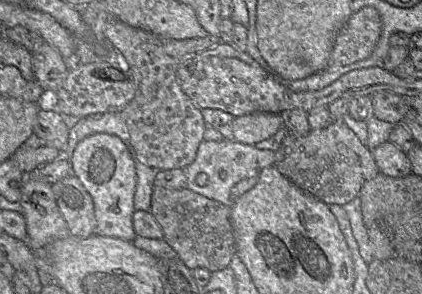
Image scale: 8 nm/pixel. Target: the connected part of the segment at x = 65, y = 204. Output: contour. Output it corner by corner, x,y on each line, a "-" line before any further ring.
73,175
53,183
51,189
70,235
93,235
96,228
94,202
81,181

